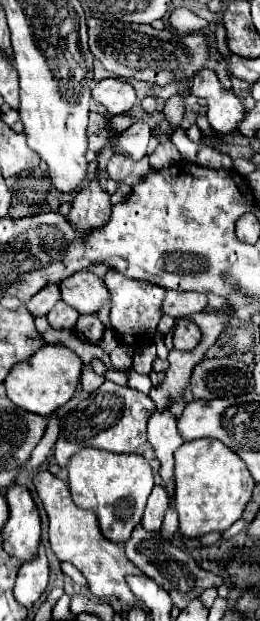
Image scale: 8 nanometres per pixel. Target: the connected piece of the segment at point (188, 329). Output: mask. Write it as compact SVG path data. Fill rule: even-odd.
M190 317L176 319L172 339L174 339L174 347L180 349L180 351L190 351L190 349L194 349L194 347L200 343L198 325L196 325Z

